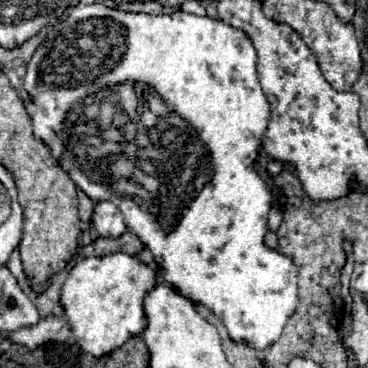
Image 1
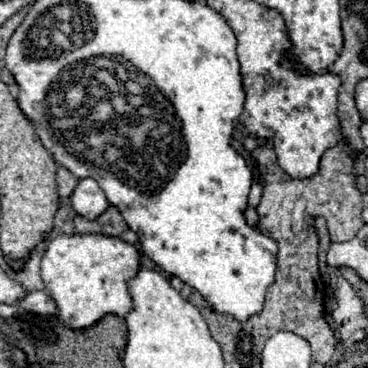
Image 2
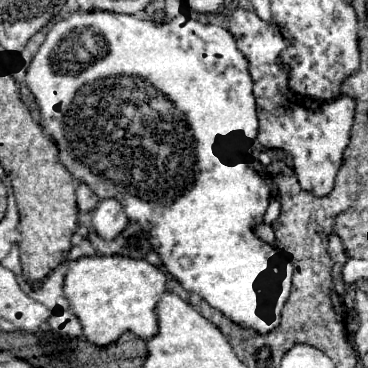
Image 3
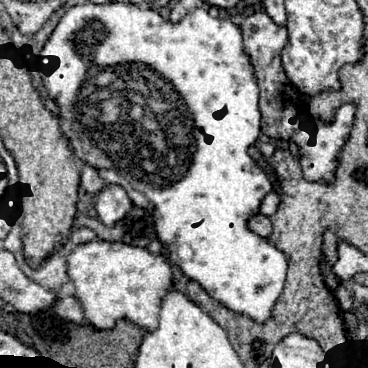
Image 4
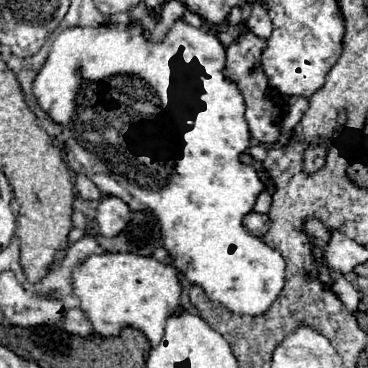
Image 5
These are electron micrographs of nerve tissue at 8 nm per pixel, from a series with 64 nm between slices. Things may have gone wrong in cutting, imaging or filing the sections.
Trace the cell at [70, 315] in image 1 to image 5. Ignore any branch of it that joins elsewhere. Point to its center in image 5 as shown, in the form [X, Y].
[118, 291]

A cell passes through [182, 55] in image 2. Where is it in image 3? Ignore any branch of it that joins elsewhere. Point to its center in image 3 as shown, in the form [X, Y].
[161, 116]

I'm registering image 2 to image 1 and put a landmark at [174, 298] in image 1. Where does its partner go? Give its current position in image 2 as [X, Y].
[154, 277]

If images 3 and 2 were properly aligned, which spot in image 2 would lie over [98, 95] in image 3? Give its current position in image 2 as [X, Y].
[79, 74]

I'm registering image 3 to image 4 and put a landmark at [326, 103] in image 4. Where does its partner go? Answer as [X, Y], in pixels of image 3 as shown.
[318, 105]

